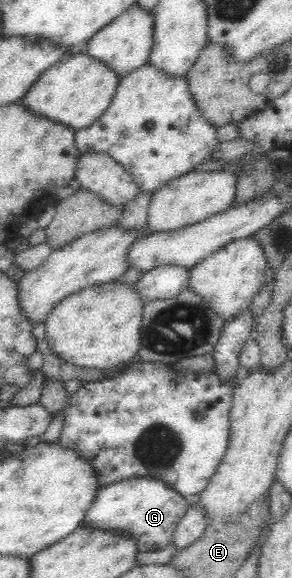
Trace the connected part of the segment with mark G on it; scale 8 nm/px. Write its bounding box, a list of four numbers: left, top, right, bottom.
[80,477,190,553]

